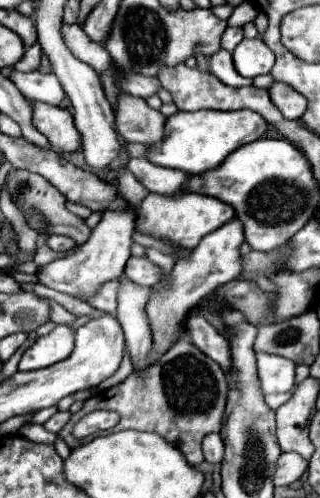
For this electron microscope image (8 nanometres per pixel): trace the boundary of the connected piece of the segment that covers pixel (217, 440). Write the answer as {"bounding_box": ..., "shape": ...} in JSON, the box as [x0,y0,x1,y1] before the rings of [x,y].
{"bounding_box":[203,434,223,464],"shape":[[[209,434],[205,436],[203,440],[203,454],[205,454],[205,460],[211,462],[211,464],[217,464],[223,460],[223,438],[221,434]]]}

